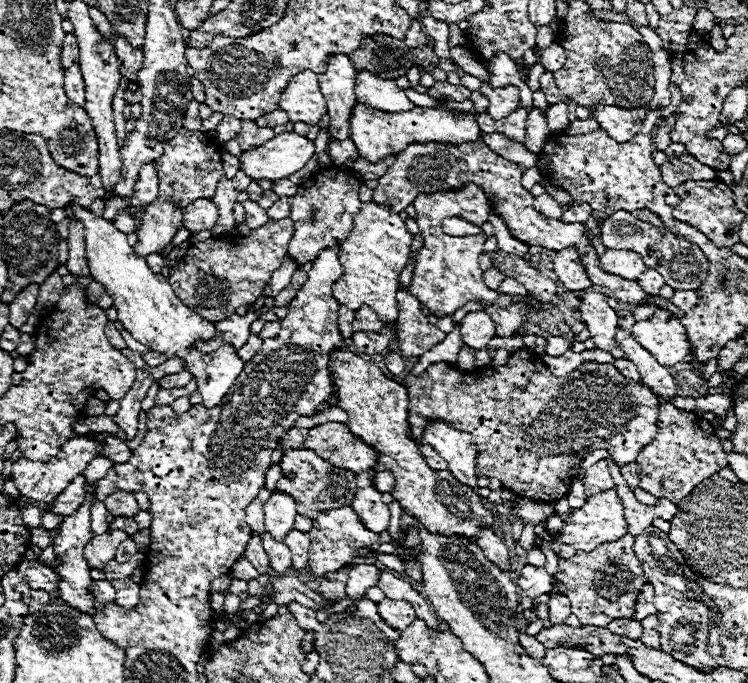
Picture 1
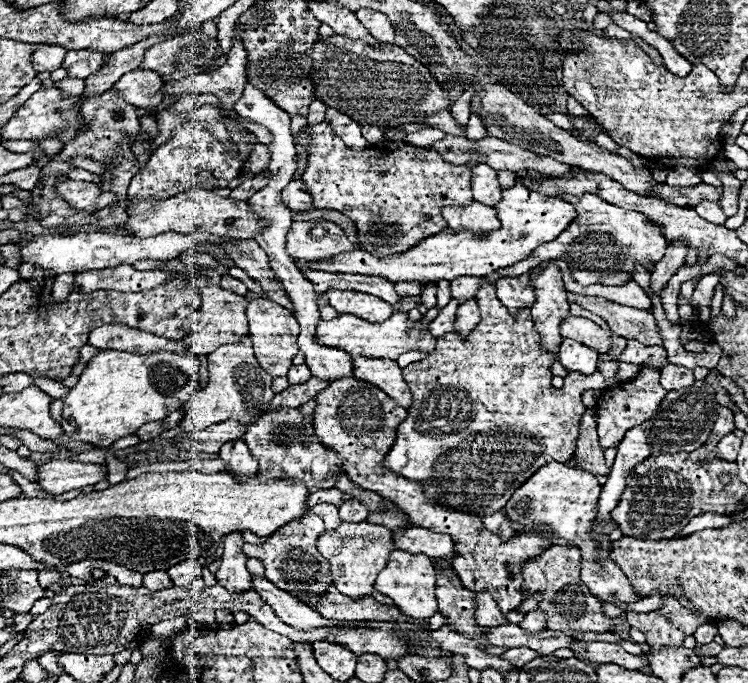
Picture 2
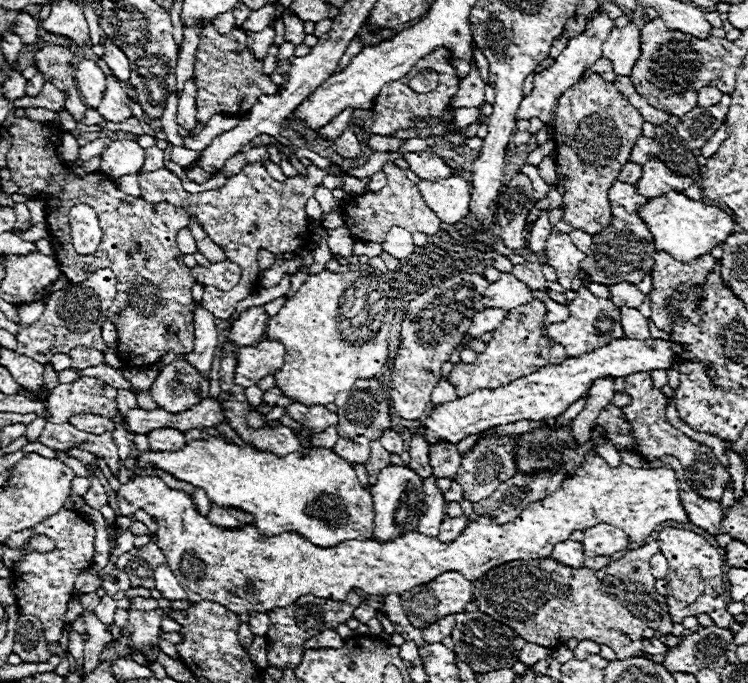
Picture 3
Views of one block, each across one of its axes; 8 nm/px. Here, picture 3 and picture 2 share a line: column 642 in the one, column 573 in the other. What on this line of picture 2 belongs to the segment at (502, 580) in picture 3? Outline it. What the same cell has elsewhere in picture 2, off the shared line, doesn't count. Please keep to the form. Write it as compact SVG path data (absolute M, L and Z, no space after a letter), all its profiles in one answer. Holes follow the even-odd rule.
M550 546L538 558L522 566L524 574L524 594L542 594L540 608L548 614L548 628L560 630L566 636L572 632L616 632L614 618L604 618L600 600L590 594L590 590L580 582L580 548L576 546Z

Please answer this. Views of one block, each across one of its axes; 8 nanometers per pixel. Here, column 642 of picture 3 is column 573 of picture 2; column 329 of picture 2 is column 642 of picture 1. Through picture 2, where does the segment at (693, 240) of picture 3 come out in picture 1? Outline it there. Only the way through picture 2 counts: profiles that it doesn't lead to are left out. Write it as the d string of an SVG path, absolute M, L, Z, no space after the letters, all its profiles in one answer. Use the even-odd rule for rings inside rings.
M606 248L606 252L600 256L600 268L624 280L636 280L646 270L640 254L630 250L612 250L612 248Z

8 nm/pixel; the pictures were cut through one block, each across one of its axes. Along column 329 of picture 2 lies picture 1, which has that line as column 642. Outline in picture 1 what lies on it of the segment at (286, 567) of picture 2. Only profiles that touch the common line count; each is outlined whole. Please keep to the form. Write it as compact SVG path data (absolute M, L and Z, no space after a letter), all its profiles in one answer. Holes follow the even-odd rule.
M624 534L620 540L606 542L592 552L576 550L572 558L558 558L558 572L554 574L554 580L570 598L572 614L578 616L580 624L606 628L606 624L616 618L632 618L640 588L648 582L644 578L642 562L636 558L632 546L634 536Z

